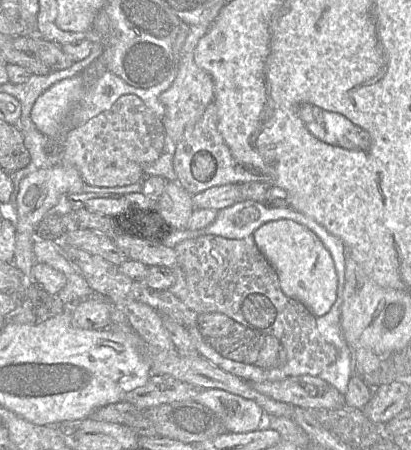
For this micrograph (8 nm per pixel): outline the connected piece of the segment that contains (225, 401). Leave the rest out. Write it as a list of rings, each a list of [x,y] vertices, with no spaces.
[[[204,389],[193,401],[213,411],[229,433],[256,431],[263,422],[264,411],[257,403],[224,390]]]

